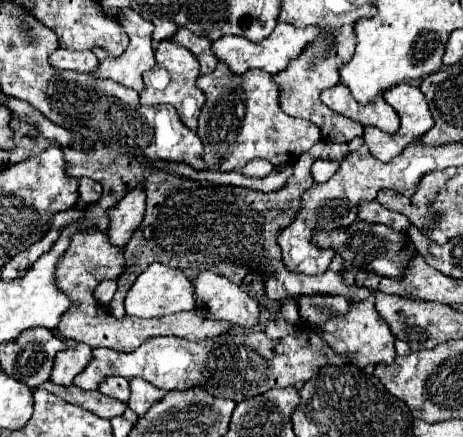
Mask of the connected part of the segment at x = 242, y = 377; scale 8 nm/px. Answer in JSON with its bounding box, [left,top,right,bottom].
[74,329,348,403]

